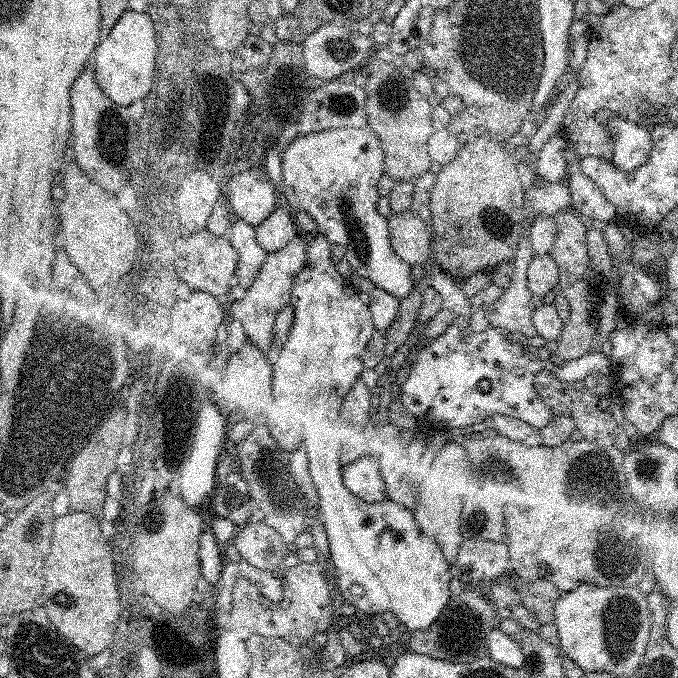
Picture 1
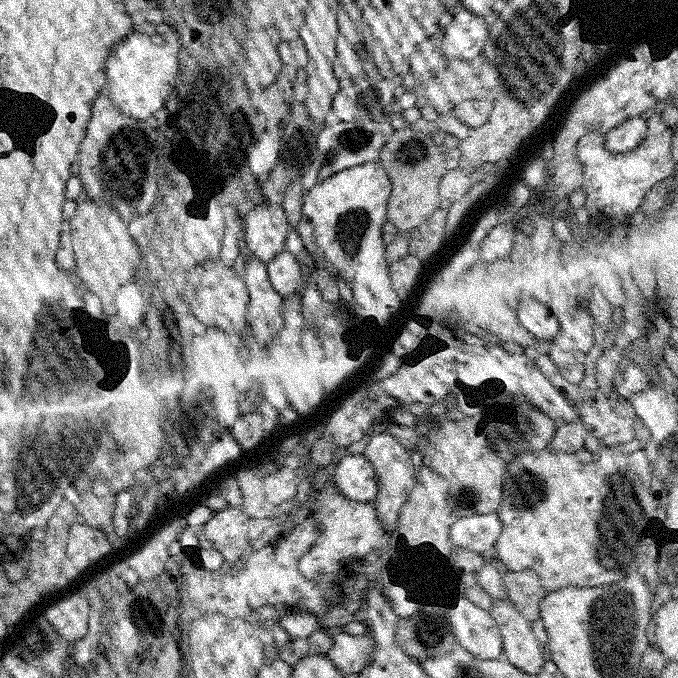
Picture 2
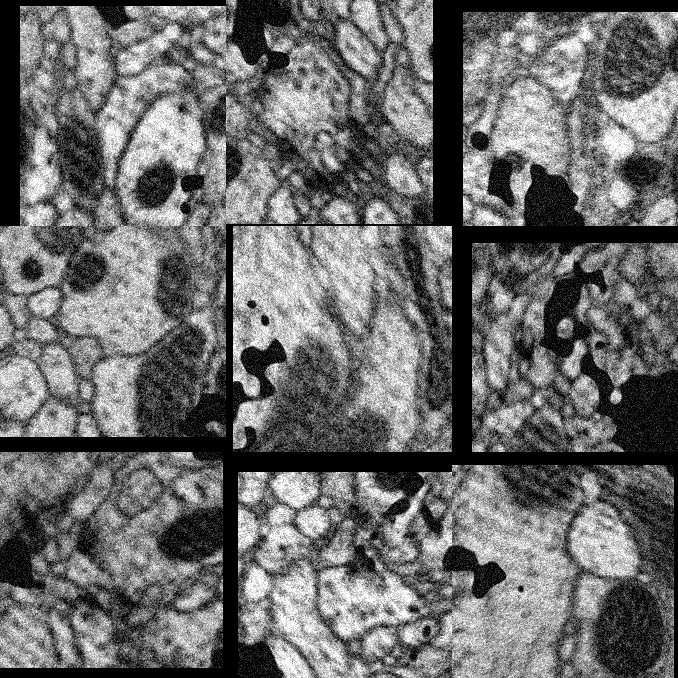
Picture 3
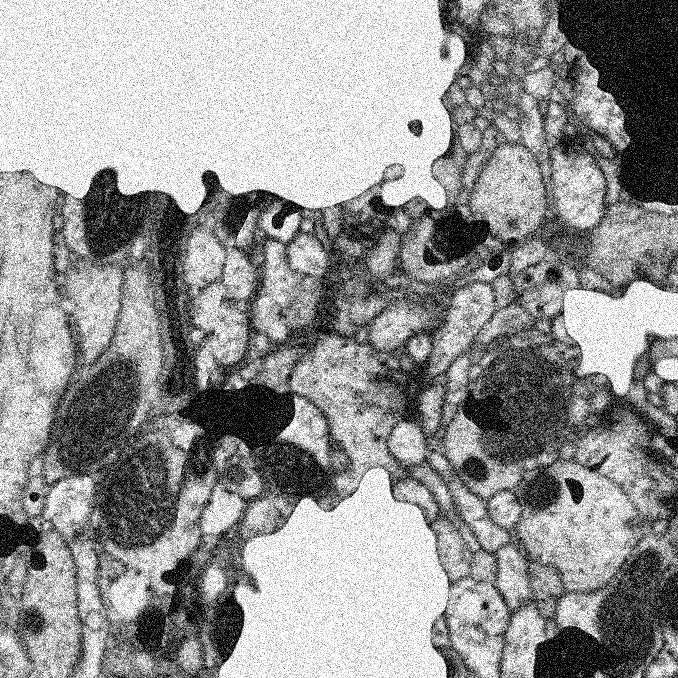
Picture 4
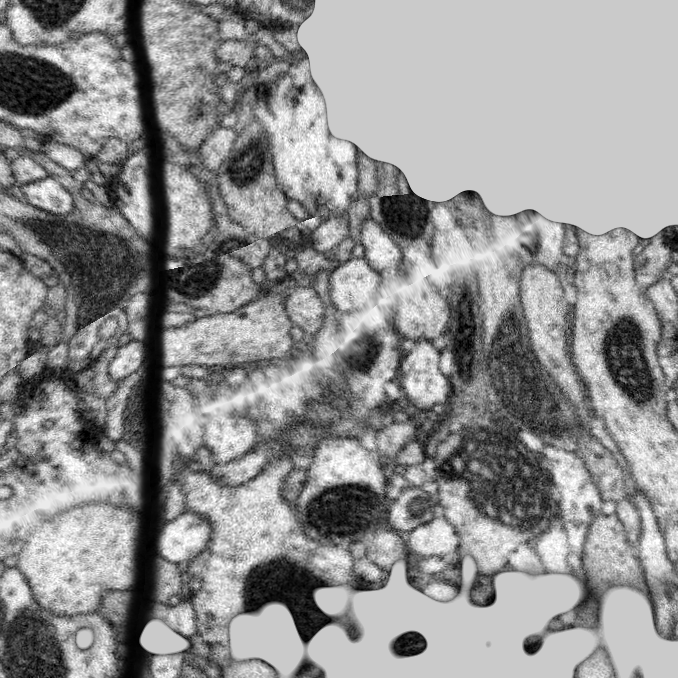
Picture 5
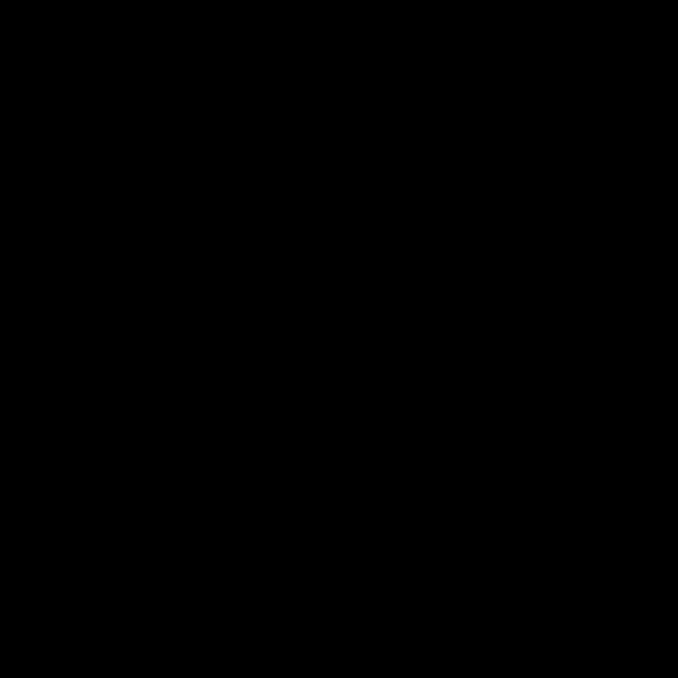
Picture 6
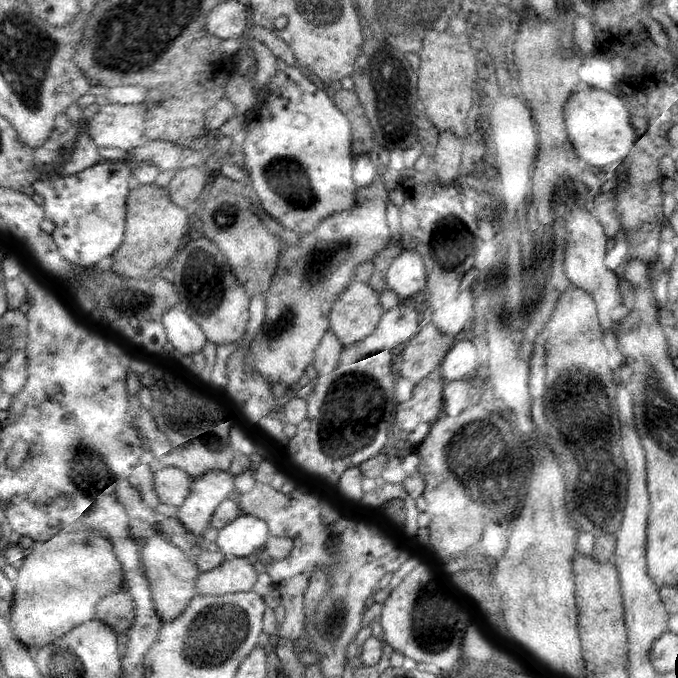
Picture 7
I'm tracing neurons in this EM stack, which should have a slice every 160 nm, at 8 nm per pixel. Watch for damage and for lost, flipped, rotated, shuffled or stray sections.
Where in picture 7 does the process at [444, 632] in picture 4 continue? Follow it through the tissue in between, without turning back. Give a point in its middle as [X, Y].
[251, 672]

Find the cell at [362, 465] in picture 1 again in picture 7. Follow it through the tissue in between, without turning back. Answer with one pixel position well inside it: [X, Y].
[246, 535]

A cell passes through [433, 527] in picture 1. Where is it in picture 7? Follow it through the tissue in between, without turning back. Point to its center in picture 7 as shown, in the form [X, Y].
[236, 574]

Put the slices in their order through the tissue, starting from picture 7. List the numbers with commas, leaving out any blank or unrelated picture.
7, 5, 4, 3, 2, 1

